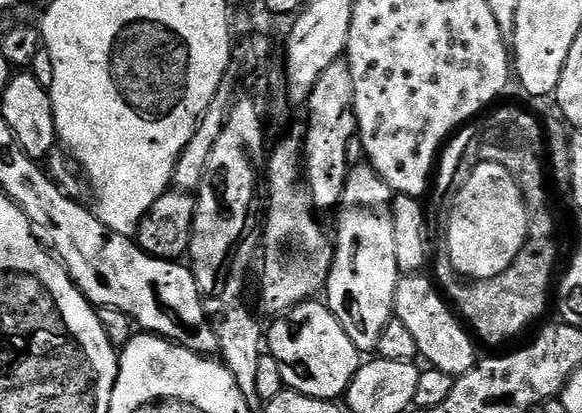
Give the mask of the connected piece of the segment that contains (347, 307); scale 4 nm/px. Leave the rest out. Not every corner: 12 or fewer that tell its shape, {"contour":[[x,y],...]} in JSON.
{"contour":[[369,163],[337,206],[325,304],[371,355],[401,280],[393,194]]}

